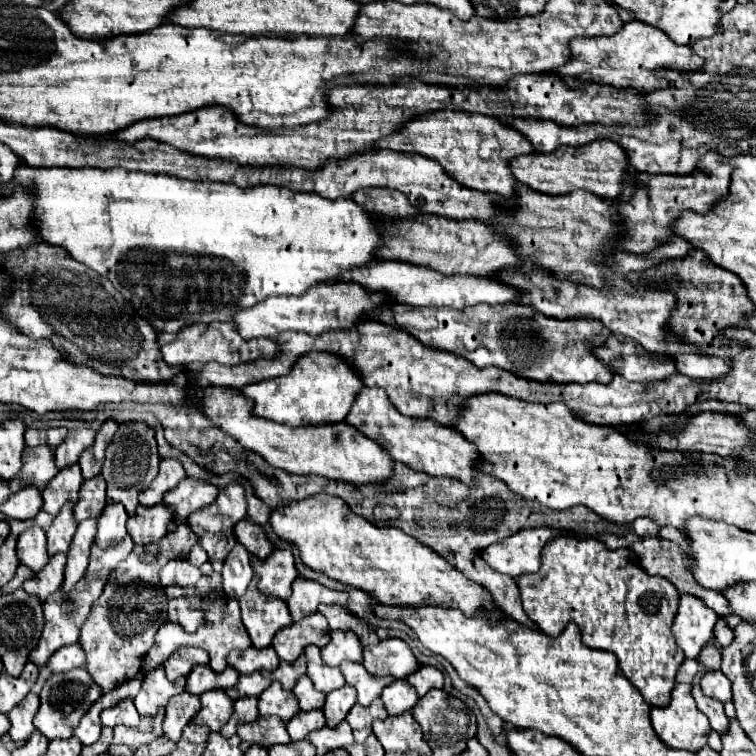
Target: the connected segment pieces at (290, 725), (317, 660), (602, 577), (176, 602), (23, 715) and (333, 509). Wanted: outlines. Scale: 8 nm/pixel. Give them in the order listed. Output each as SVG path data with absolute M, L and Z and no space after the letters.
M322 710L298 712L290 722L286 722L286 728L292 740L304 740L312 730L318 730L322 726L324 726Z
M308 646L304 650L304 654L308 658L308 672L306 672L306 676L314 682L316 690L328 694L328 692L338 690L338 688L342 688L346 684L340 668L330 668L330 666L326 666L322 662L318 646Z
M562 534L552 540L542 550L542 564L536 574L522 574L516 578L524 612L544 634L560 634L562 626L576 622L582 632L582 642L588 648L608 650L618 658L618 672L626 676L652 706L666 706L670 702L670 692L676 684L678 666L684 660L682 648L676 644L672 634L672 620L678 612L680 592L668 578L654 578L642 570L636 554L620 548L610 550L602 540L592 536Z
M186 598L168 600L168 620L180 624L186 632L196 632L206 622L204 608L192 608Z
M28 694L18 706L14 706L14 710L10 710L8 718L10 718L10 738L14 738L14 742L26 742L32 732L34 732L34 724L32 718L36 716L40 706L40 698L36 694Z
M310 496L298 502L278 504L272 508L270 524L280 540L294 544L300 550L300 558L306 566L324 572L326 576L360 588L370 596L378 598L382 604L398 604L398 606L442 606L442 608L460 608L464 614L478 614L480 608L498 608L496 602L490 598L488 590L478 586L476 582L468 582L468 578L452 568L442 556L434 554L428 546L420 544L416 538L400 532L398 528L382 528L368 522L364 516L358 516L350 510L350 506L336 496Z

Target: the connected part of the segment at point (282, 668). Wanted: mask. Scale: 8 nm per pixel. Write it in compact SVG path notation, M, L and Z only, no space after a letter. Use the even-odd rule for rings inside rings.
M300 656L296 662L280 662L278 670L272 674L272 680L278 680L284 690L292 690L294 682L306 672L306 658Z

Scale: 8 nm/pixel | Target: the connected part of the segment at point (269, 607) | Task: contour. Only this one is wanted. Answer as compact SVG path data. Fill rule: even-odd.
M254 580L248 586L246 594L240 598L240 608L242 622L250 634L252 646L258 650L268 648L274 634L292 624L286 602L278 598L262 598Z

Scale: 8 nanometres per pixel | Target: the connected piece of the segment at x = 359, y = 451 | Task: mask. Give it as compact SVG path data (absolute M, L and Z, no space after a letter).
M218 388L206 390L204 414L212 420L214 426L222 428L222 432L238 438L238 442L248 450L258 452L270 466L292 474L318 474L330 480L350 482L354 486L382 484L394 474L394 460L388 450L346 422L338 422L322 430L290 430L288 426L278 426L274 422L266 422L264 418L252 418L250 400L242 398L240 390Z

